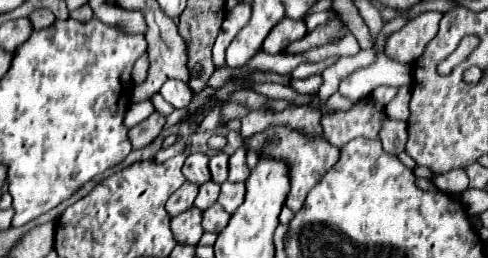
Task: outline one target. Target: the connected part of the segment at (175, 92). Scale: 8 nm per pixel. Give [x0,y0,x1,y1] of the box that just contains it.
[160,79,192,109]

